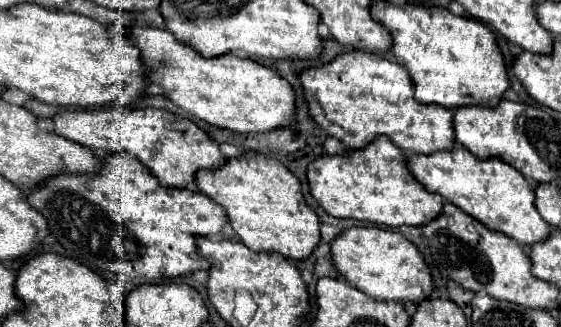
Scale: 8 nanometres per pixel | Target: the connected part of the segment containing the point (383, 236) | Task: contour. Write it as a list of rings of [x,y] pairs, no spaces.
[[[352,227],[346,229],[332,243],[332,261],[340,275],[356,285],[362,293],[378,301],[410,301],[414,305],[430,299],[434,293],[434,281],[424,255],[404,235],[378,229],[378,227]]]

